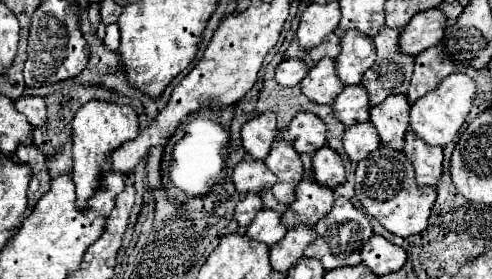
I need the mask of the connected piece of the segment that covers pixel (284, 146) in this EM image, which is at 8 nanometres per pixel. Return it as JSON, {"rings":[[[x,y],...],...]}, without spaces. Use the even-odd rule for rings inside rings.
{"rings":[[[276,140],[264,162],[278,176],[278,182],[272,186],[276,200],[290,204],[294,200],[294,188],[302,180],[302,160],[298,152],[290,142]]]}

